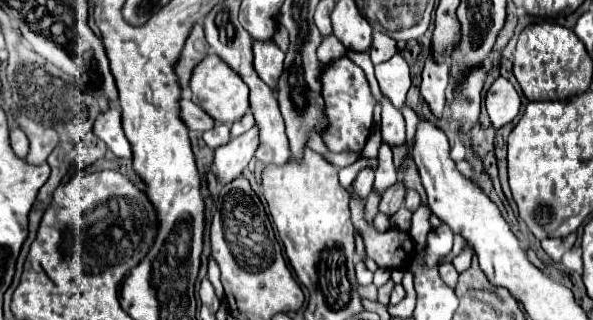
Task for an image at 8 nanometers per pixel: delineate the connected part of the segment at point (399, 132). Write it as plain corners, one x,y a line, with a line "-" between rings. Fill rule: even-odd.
383,96
379,100
379,104
381,104
381,116
383,116
383,122
381,122
383,140
389,146
403,144
405,142
405,120
403,120
403,114
387,100
387,96

